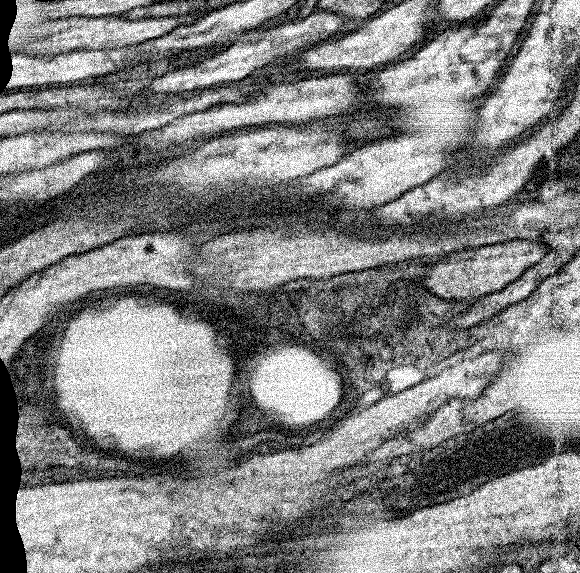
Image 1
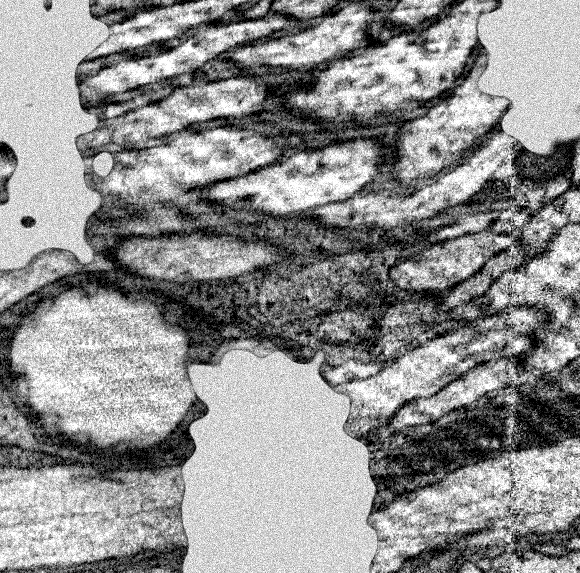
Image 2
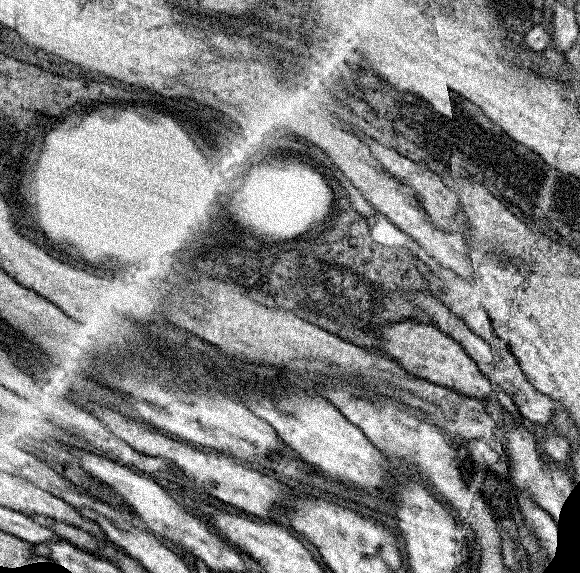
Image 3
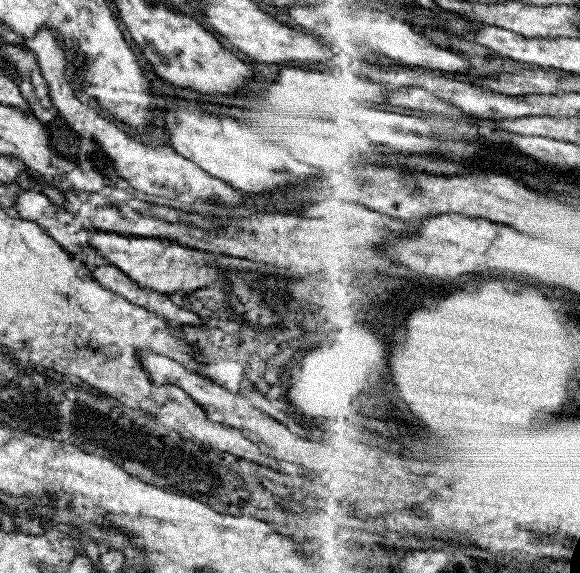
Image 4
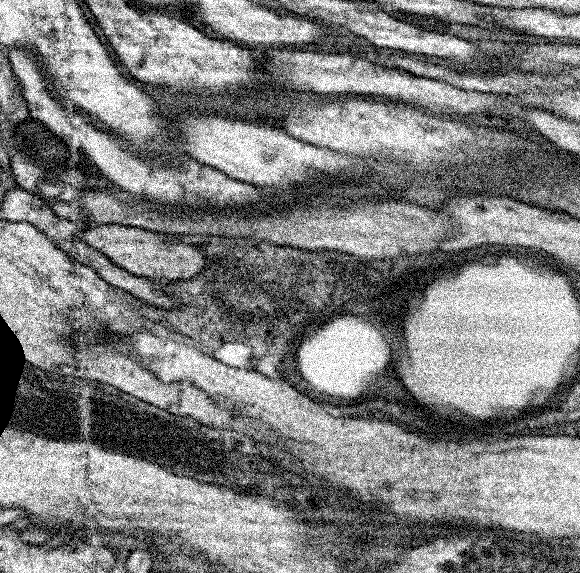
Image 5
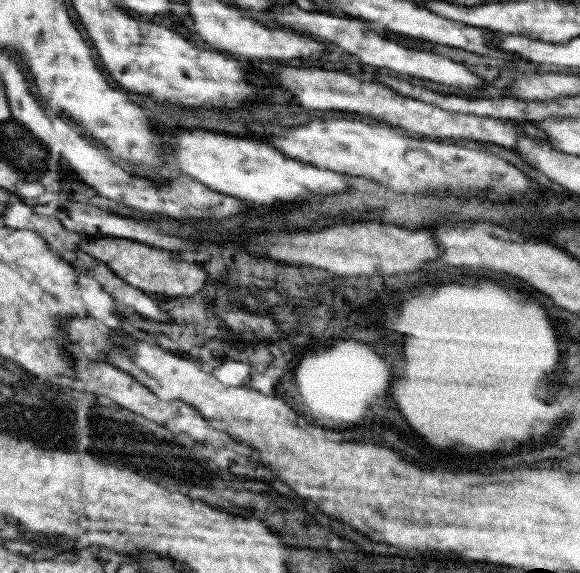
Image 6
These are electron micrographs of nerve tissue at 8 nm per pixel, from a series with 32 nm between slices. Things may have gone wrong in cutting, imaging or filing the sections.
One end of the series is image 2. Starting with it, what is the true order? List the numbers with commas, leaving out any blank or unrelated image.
2, 6, 5, 1, 3, 4

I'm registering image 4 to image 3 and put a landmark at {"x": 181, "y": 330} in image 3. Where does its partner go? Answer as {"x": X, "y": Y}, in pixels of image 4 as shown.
{"x": 403, "y": 215}

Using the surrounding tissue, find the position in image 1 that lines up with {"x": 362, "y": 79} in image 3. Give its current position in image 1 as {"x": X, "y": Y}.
{"x": 339, "y": 520}

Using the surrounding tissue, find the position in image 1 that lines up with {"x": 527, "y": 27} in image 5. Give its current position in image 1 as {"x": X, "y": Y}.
{"x": 89, "y": 71}

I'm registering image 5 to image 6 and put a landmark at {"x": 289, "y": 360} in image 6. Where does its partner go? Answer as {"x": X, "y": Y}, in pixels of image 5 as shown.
{"x": 289, "y": 338}

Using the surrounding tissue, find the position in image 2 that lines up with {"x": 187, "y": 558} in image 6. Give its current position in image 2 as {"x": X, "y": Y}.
{"x": 406, "y": 553}

